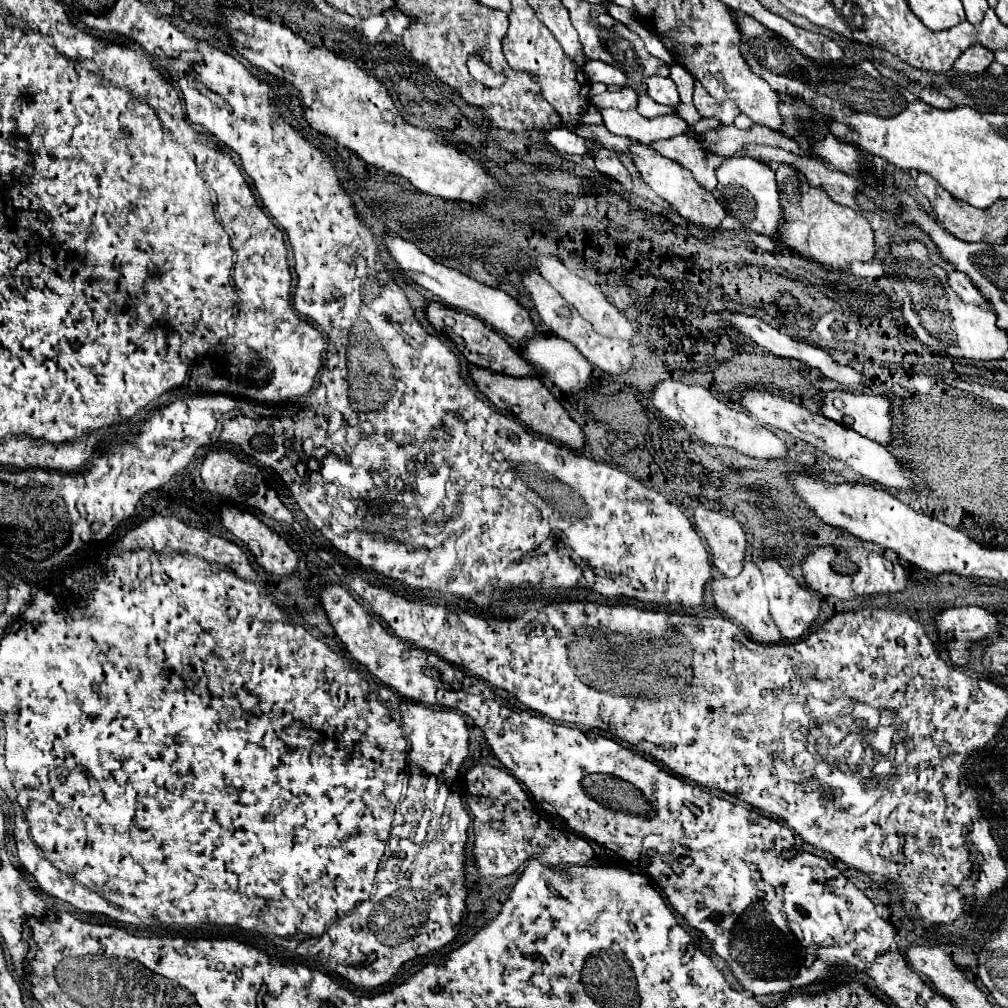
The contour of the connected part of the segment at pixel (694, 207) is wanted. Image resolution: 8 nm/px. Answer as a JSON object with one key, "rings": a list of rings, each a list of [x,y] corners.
{"rings":[[[636,143],[630,147],[632,151],[632,161],[634,165],[638,167],[640,175],[642,175],[642,181],[650,185],[650,189],[662,197],[664,201],[668,201],[686,221],[698,225],[698,227],[704,227],[704,229],[718,229],[722,219],[726,217],[726,211],[724,211],[724,205],[710,193],[706,191],[704,187],[698,185],[698,181],[692,177],[692,173],[688,169],[684,169],[680,163],[672,161],[672,159],[666,159],[662,157],[660,153],[656,153],[652,147],[648,145],[642,145],[642,143]]]}

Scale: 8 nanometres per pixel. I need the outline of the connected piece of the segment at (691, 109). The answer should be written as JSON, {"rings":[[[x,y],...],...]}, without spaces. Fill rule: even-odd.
{"rings":[[[680,103],[678,107],[676,107],[676,111],[674,111],[678,117],[682,117],[688,125],[694,125],[694,123],[698,123],[700,121],[700,113],[696,113],[696,107],[692,105],[692,103]]]}

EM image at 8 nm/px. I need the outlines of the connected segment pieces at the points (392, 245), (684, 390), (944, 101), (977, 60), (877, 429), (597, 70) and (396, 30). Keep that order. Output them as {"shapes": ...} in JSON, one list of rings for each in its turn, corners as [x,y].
{"shapes":[[[[382,235],[382,241],[384,241],[384,247],[386,251],[390,253],[390,257],[398,263],[398,267],[414,281],[418,283],[420,287],[432,291],[436,297],[440,297],[446,305],[450,307],[456,307],[456,309],[464,309],[464,311],[470,311],[472,315],[476,315],[478,319],[486,321],[494,331],[498,333],[504,333],[508,337],[514,337],[514,339],[530,339],[536,335],[534,331],[534,323],[530,321],[530,315],[524,307],[520,307],[516,303],[516,299],[512,299],[508,293],[504,291],[498,291],[498,289],[492,289],[484,283],[478,283],[474,279],[470,279],[468,275],[462,275],[442,263],[436,263],[432,261],[428,255],[424,255],[414,243],[410,241],[404,241],[402,237],[390,237],[390,235]]],[[[660,381],[650,391],[652,405],[670,421],[682,425],[688,433],[696,435],[708,445],[732,447],[738,453],[756,457],[756,459],[780,459],[788,453],[788,445],[776,437],[768,427],[762,427],[754,417],[748,417],[742,411],[730,409],[726,403],[718,401],[708,389],[700,385],[686,385],[682,381]]],[[[922,89],[922,101],[936,107],[936,109],[952,109],[954,107],[954,103],[946,95],[932,91],[932,89]]],[[[974,44],[956,59],[956,71],[984,73],[992,61],[994,61],[994,57],[992,57],[990,49],[984,49],[982,45]]],[[[826,391],[822,393],[822,401],[820,401],[820,413],[828,419],[838,421],[840,425],[854,429],[856,433],[878,441],[882,445],[890,445],[892,435],[890,435],[890,427],[892,427],[892,415],[890,415],[890,401],[886,397],[878,397],[878,395],[866,395],[866,393],[854,393],[854,391]]],[[[588,61],[584,67],[584,73],[590,83],[606,83],[606,85],[616,85],[616,87],[626,87],[626,77],[622,71],[618,71],[612,65],[606,65],[602,61]]],[[[386,9],[384,11],[384,17],[388,21],[388,31],[396,37],[400,37],[404,33],[404,29],[410,25],[410,19],[406,15],[402,15],[398,9]]]]}

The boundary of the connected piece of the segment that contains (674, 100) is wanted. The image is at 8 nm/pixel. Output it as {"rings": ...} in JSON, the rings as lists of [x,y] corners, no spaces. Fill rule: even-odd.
{"rings":[[[660,75],[648,77],[646,85],[648,85],[648,95],[656,103],[660,103],[660,105],[678,105],[680,103],[676,85],[670,77],[660,77]]]}

